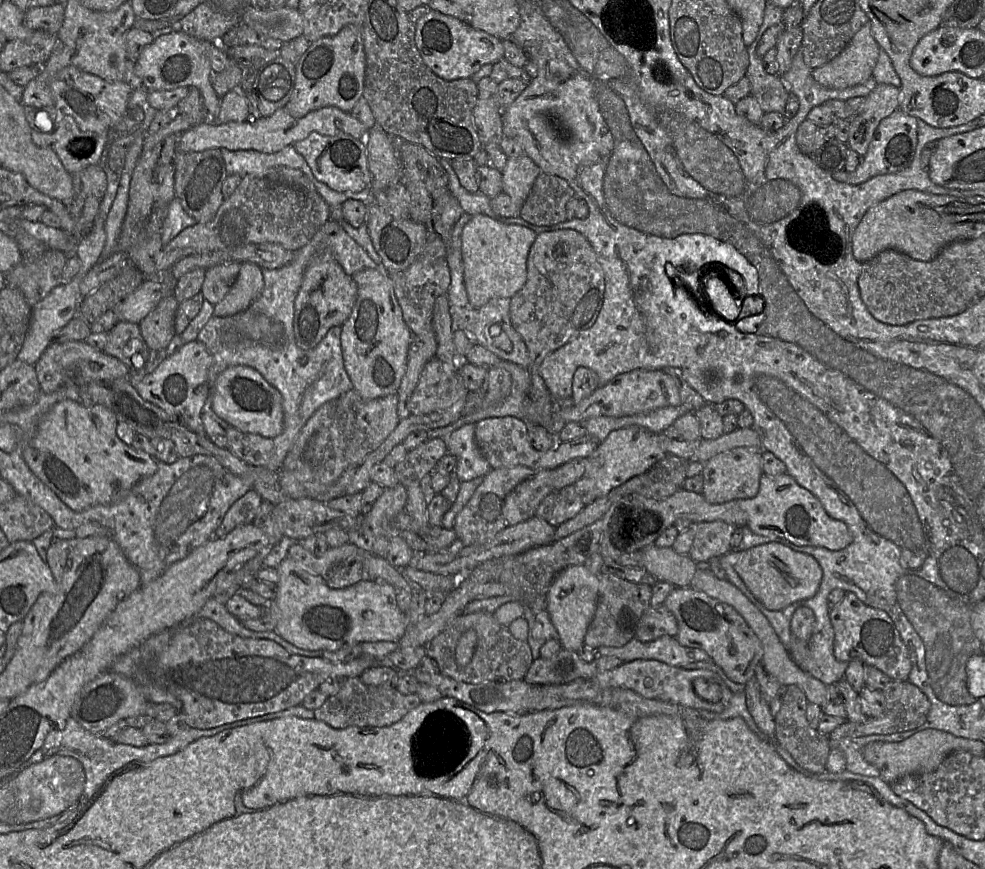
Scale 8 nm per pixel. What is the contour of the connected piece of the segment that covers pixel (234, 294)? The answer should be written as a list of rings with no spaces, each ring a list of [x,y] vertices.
[[[242,262],[231,289],[218,304],[214,305],[213,315],[227,317],[247,310],[260,296],[263,287],[261,267],[253,262]]]

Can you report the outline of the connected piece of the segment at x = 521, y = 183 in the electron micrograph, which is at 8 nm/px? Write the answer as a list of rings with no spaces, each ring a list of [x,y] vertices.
[[[526,154],[508,158],[501,171],[502,192],[508,194],[518,205],[522,206],[540,173],[540,168]]]

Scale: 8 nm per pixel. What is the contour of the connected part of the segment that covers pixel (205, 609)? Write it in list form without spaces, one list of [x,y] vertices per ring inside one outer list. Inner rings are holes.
[[[213,597],[208,599],[202,608],[196,612],[198,618],[208,618],[216,622],[224,630],[229,633],[239,635],[246,638],[268,639],[273,640],[281,645],[285,650],[294,655],[305,657],[321,657],[320,650],[310,651],[296,647],[278,635],[275,631],[253,631],[246,628],[243,623],[234,617],[226,608],[224,603],[221,603]]]

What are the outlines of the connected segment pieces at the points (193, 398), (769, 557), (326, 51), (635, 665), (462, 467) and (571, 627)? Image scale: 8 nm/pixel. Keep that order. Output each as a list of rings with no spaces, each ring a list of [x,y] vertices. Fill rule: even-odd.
[[[194,340],[184,344],[177,353],[167,356],[154,372],[146,373],[134,388],[143,399],[170,414],[181,416],[193,432],[206,436],[201,415],[209,394],[208,372],[212,362],[213,357],[206,346]]]
[[[779,543],[761,544],[742,551],[735,571],[755,598],[772,611],[815,596],[823,576],[821,566],[812,556]]]
[[[347,25],[334,36],[310,43],[295,64],[295,71],[294,89],[284,106],[292,117],[302,118],[310,111],[327,106],[350,112],[364,93],[366,56],[362,28]]]
[[[633,660],[622,665],[602,672],[591,678],[603,688],[627,688],[646,699],[659,699],[668,701],[683,707],[711,712],[723,711],[733,695],[733,692],[723,682],[723,680],[713,671],[706,669],[685,669],[668,665],[657,660]],[[704,677],[712,682],[717,682],[721,686],[721,698],[718,702],[709,702],[699,697],[693,689],[693,680]]]
[[[465,424],[446,437],[448,453],[456,459],[454,475],[461,482],[484,477],[492,469],[476,444],[475,425]]]
[[[583,565],[569,566],[561,571],[546,592],[546,610],[559,634],[562,648],[578,651],[594,617],[599,591],[599,575],[592,574]]]

